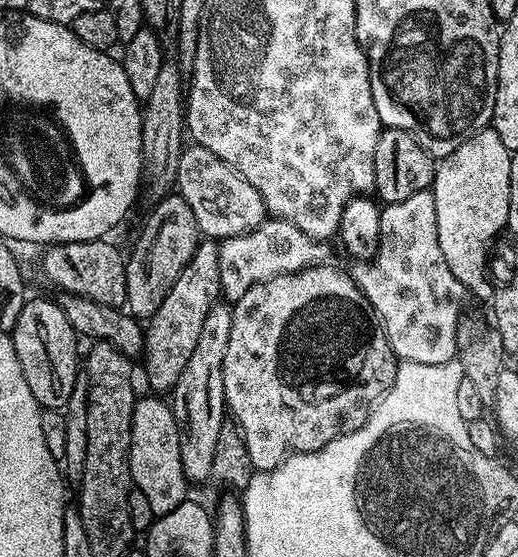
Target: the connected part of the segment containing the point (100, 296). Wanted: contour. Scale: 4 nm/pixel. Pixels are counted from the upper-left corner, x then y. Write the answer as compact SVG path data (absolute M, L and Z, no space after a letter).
M108 239L54 244L44 249L41 268L53 284L66 288L73 298L84 298L102 306L121 306L125 303L126 257Z

